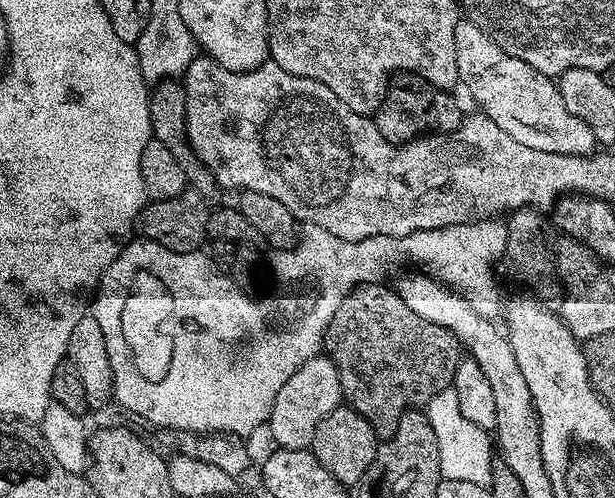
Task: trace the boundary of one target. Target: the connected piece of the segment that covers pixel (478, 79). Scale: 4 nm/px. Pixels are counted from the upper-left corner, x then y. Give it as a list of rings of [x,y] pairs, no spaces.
[[[459,19],[456,23],[456,67],[461,88],[470,92],[477,108],[486,114],[500,131],[512,135],[516,143],[536,151],[552,151],[560,155],[593,154],[596,142],[588,125],[576,119],[564,107],[557,84],[544,73],[537,73],[524,59],[508,55],[491,37],[484,35],[476,23]]]

